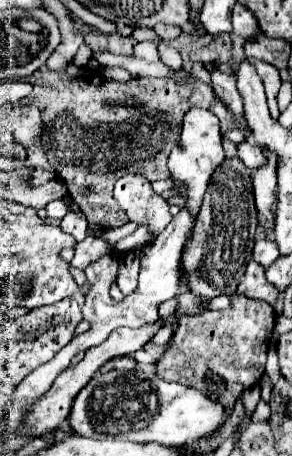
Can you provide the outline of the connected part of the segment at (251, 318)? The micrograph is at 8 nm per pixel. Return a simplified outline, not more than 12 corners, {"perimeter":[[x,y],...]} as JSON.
{"perimeter":[[232,295],[184,315],[164,381],[234,405],[264,375],[276,313]]}

